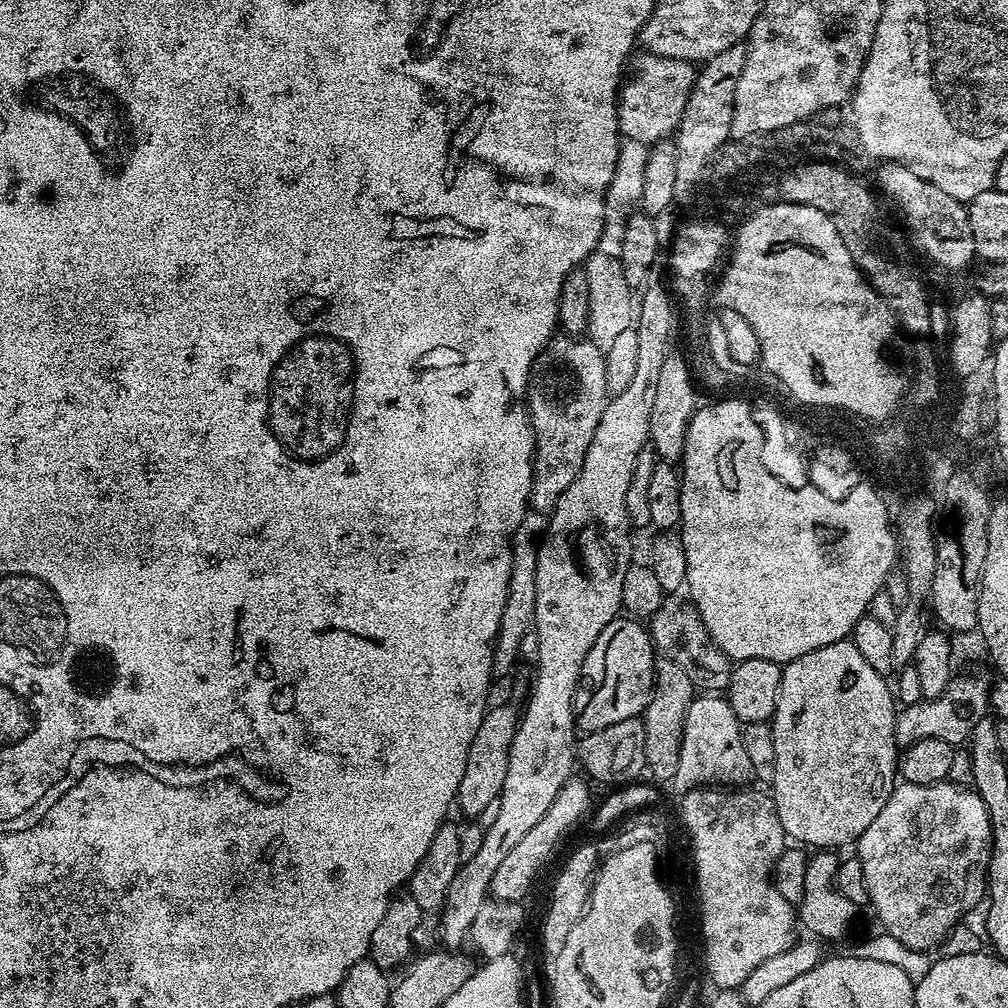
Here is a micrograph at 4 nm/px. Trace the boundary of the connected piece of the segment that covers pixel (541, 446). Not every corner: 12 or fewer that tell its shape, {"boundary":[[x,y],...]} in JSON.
{"boundary":[[591,340],[532,366],[531,511],[552,513],[610,399]]}

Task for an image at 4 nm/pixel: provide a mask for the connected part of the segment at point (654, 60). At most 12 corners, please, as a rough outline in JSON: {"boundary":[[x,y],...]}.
{"boundary":[[635,57],[616,109],[621,137],[651,146],[679,128],[690,60]]}

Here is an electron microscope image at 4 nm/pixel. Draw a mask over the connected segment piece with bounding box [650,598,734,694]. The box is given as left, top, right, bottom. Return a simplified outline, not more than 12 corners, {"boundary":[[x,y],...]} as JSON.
{"boundary":[[668,598],[650,621],[653,649],[720,694],[733,661],[687,599]]}

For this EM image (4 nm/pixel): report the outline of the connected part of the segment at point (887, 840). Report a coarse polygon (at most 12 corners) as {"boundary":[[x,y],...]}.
{"boundary":[[897,783],[854,845],[887,935],[928,952],[986,896],[992,823]]}

